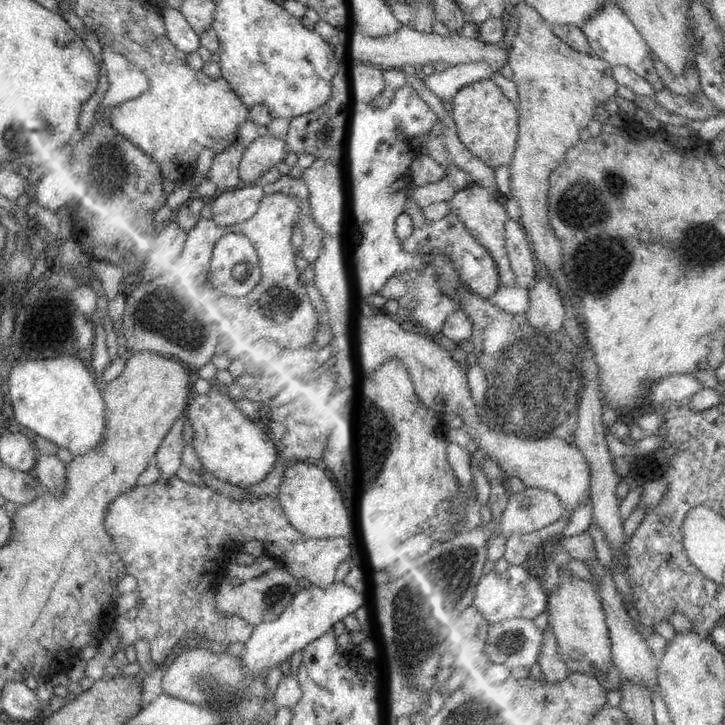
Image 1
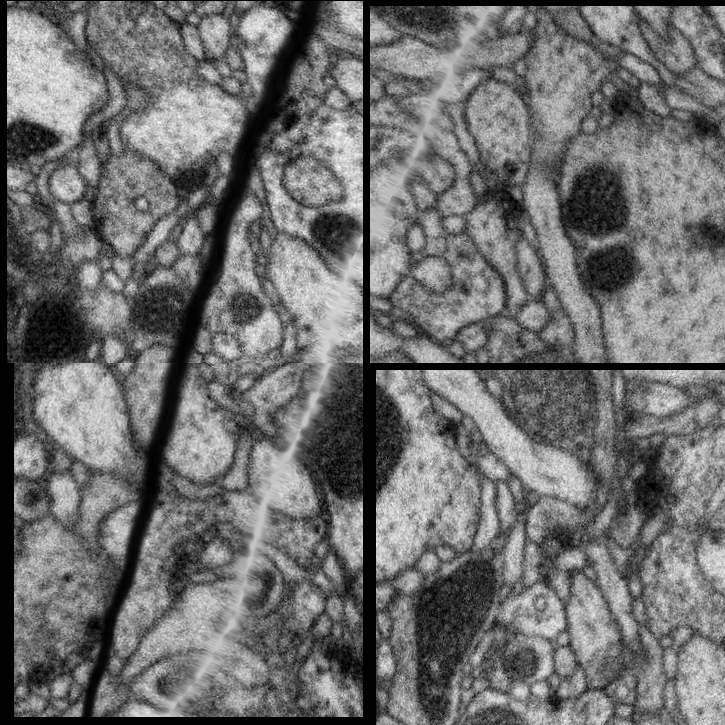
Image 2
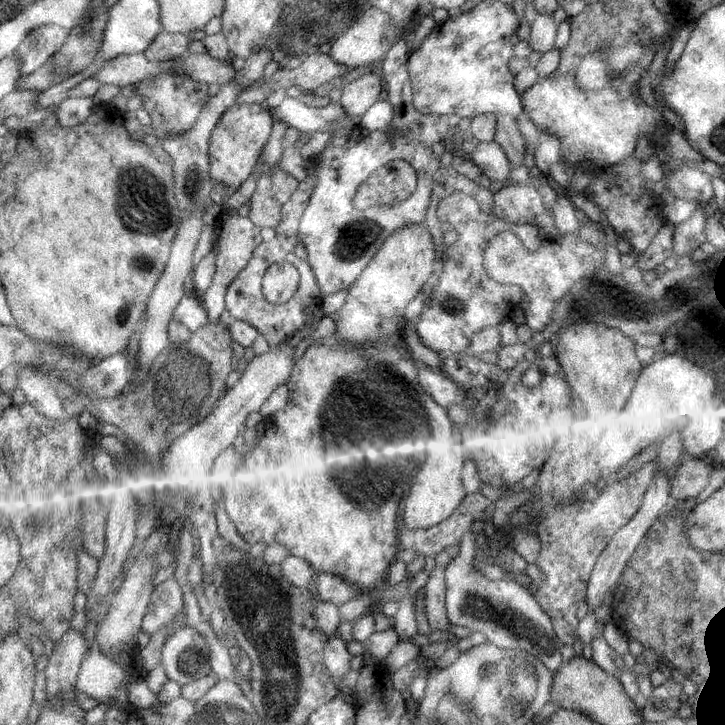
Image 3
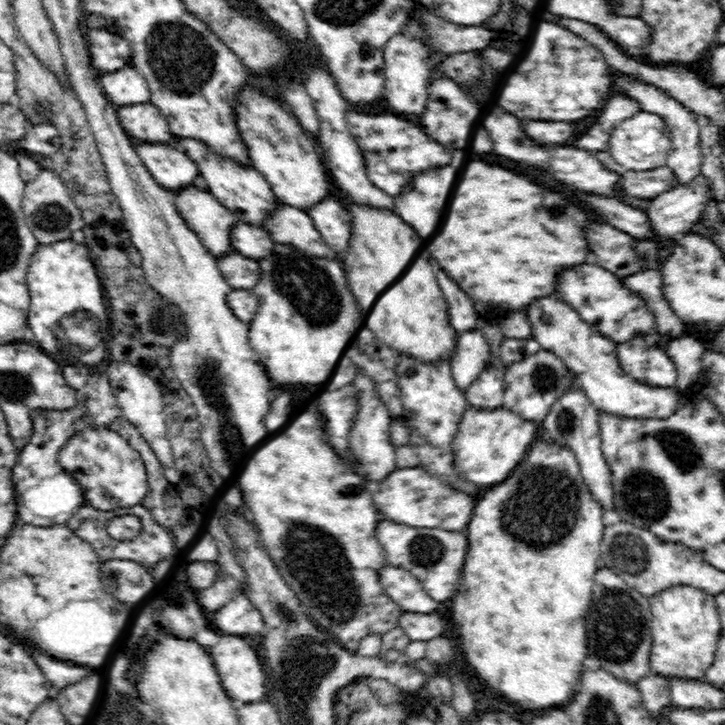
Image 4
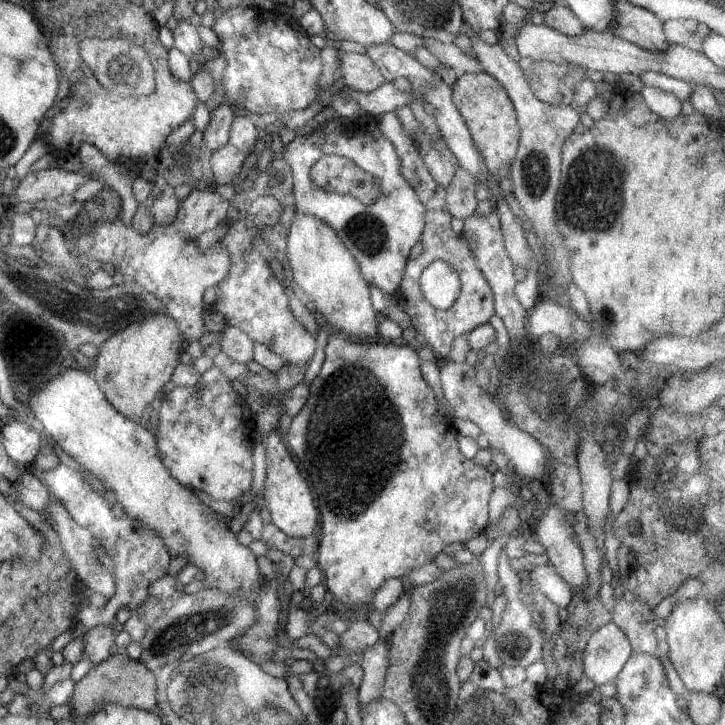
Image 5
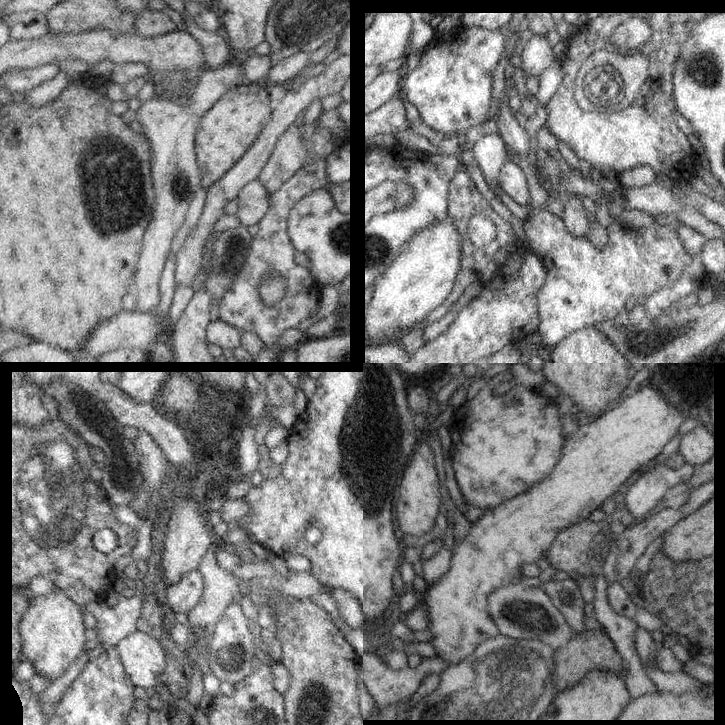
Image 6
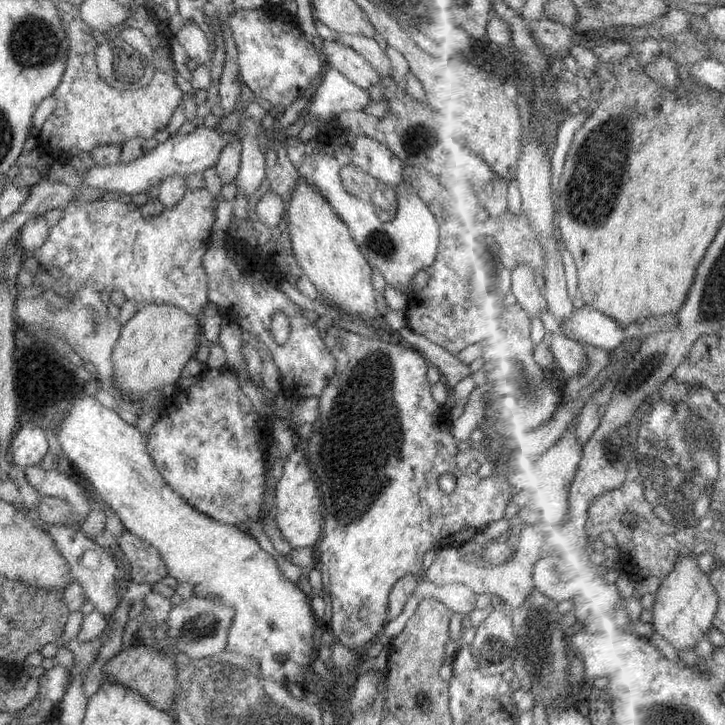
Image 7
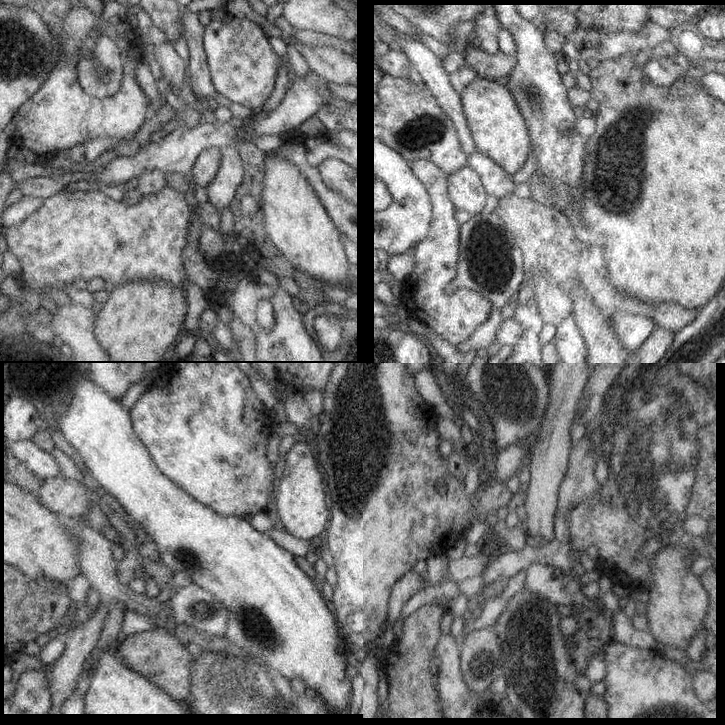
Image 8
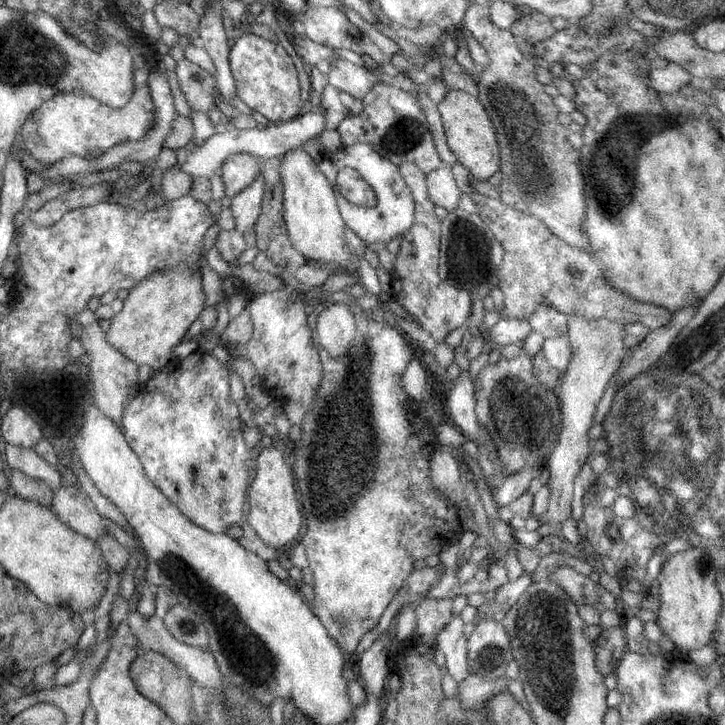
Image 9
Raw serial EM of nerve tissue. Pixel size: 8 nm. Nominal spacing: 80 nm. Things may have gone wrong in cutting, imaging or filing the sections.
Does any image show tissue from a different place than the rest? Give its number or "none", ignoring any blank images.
4

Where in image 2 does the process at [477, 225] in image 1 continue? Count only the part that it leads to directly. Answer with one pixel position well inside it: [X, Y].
[491, 224]

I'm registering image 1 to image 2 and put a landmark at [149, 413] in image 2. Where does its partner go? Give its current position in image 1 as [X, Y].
[128, 414]

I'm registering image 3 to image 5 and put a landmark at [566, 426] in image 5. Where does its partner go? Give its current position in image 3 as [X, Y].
[165, 420]

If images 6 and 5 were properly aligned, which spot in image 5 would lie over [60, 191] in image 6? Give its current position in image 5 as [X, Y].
[649, 194]

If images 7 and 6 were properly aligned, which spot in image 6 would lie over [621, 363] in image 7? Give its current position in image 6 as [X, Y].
[100, 388]

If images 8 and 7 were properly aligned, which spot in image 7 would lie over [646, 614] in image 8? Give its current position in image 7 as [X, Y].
[650, 603]

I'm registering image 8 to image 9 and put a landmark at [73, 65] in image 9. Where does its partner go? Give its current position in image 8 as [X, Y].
[60, 57]

